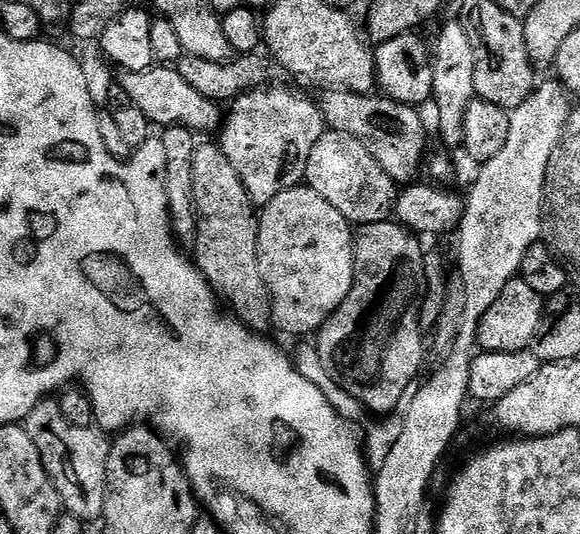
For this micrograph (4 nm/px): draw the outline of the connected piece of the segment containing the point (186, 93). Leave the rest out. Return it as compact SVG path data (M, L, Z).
M156 64L146 72L125 70L119 76L121 78L118 78L118 84L126 92L128 102L136 106L138 112L142 112L142 116L146 116L146 120L153 127L184 126L193 132L201 132L200 130L216 132L221 129L221 103L212 102L206 96L202 96L202 92L194 92L194 88L190 88L190 84L186 84L179 69Z

